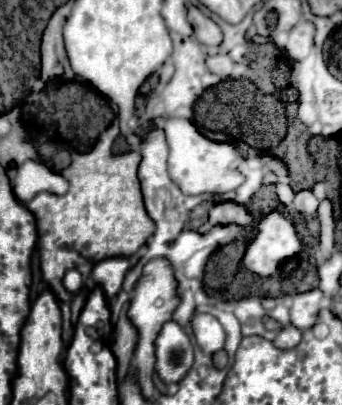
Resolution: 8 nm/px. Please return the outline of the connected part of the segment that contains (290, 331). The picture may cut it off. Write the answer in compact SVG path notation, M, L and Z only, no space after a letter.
M286 325L286 327L282 327L278 331L278 335L276 335L276 339L272 343L278 349L292 349L292 347L296 347L300 343L300 339L302 339L302 331L296 329L294 325Z

